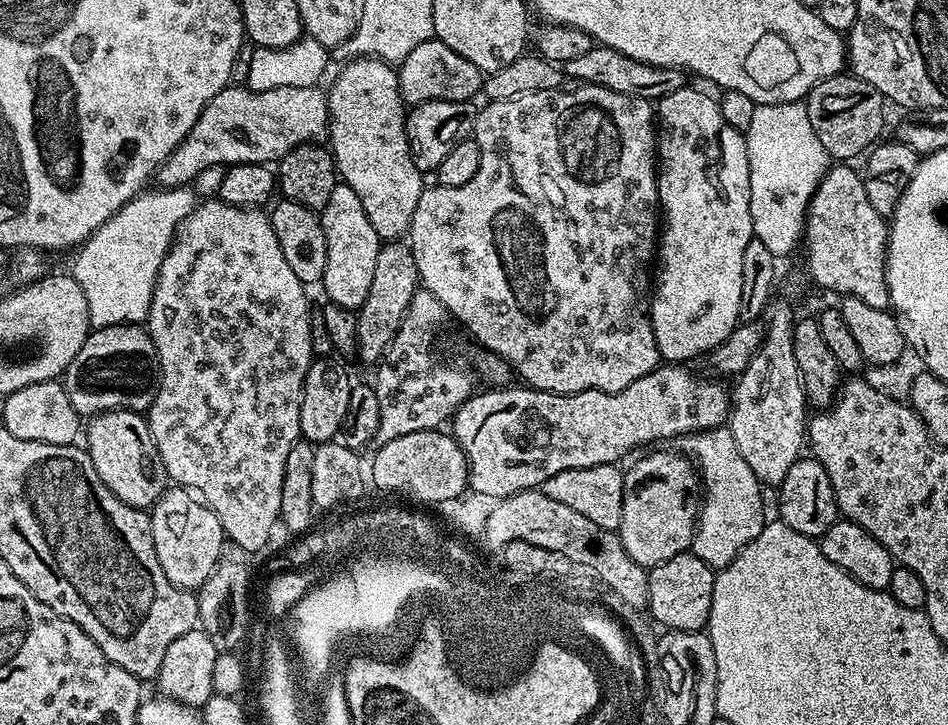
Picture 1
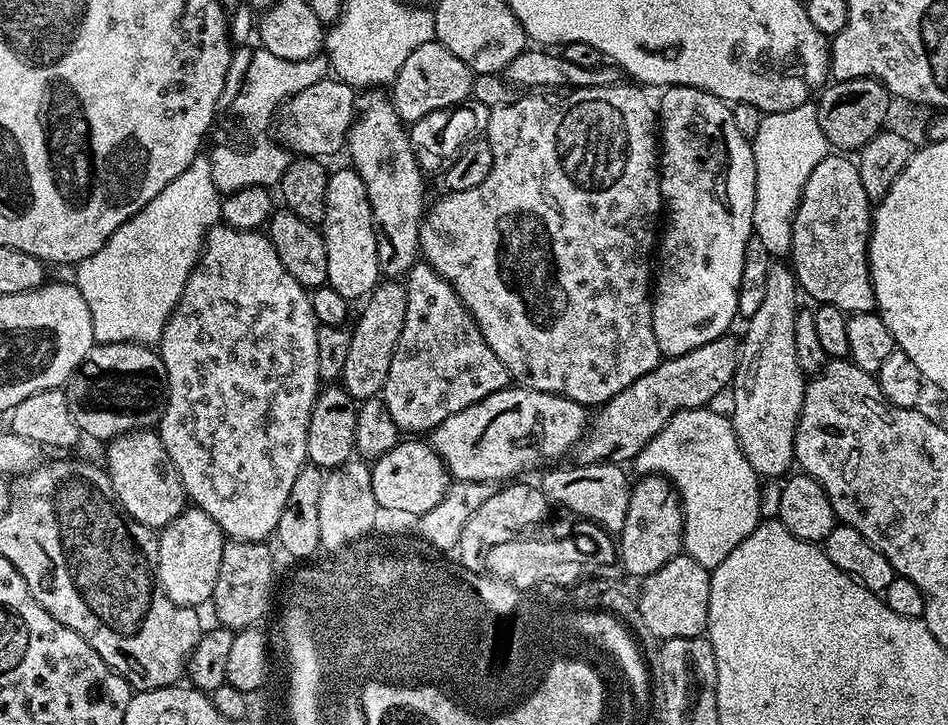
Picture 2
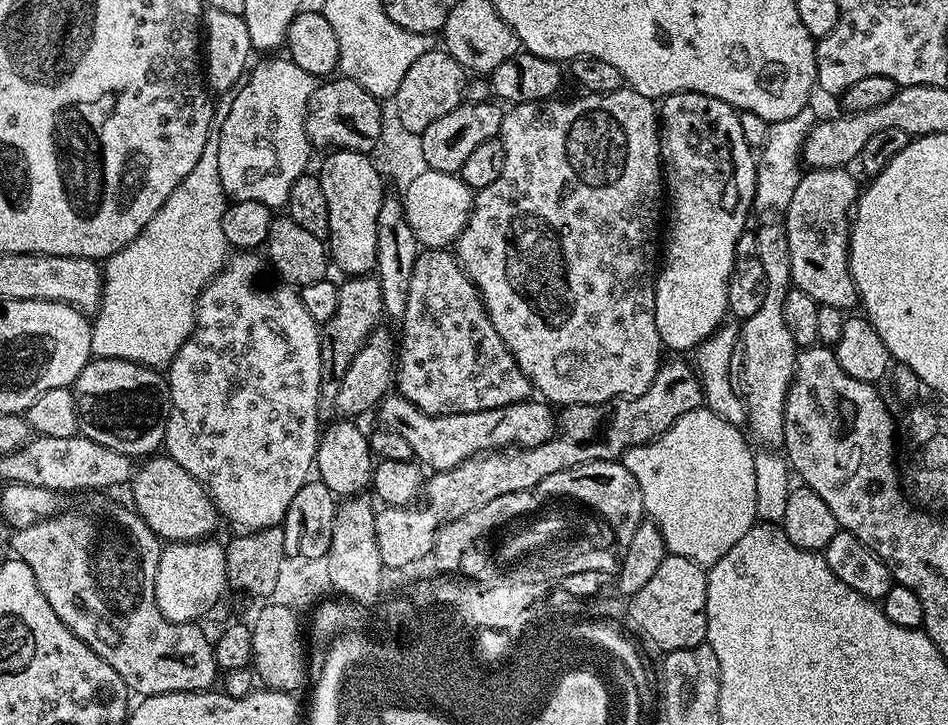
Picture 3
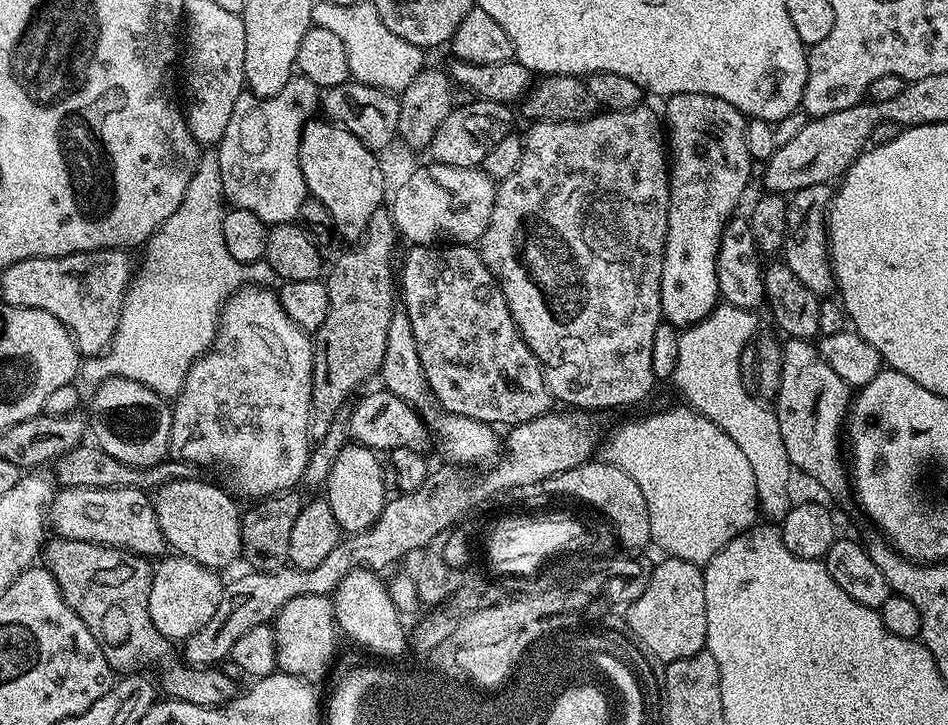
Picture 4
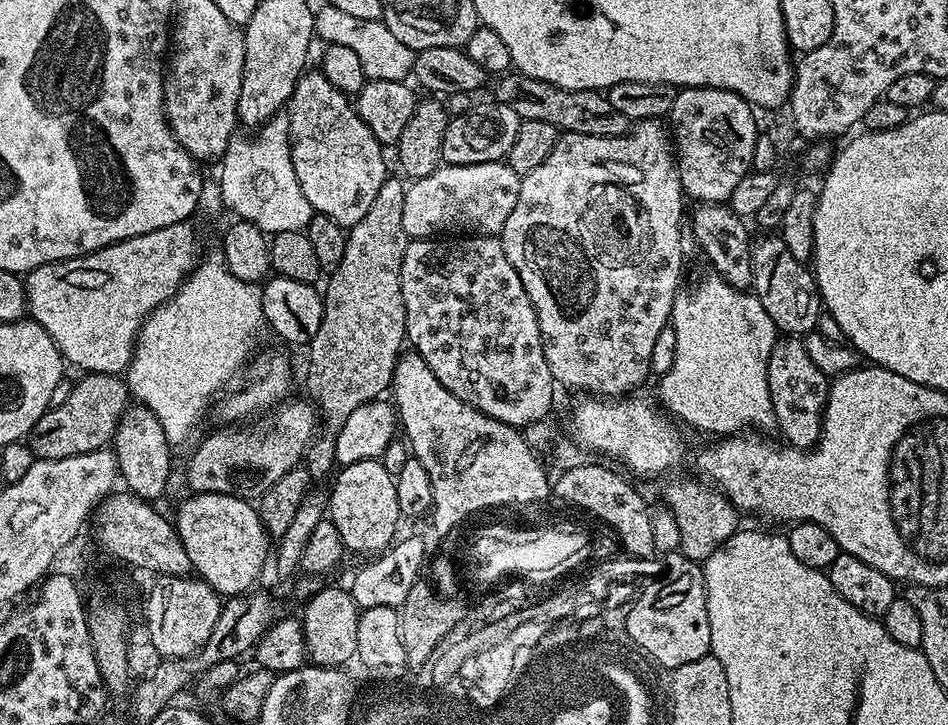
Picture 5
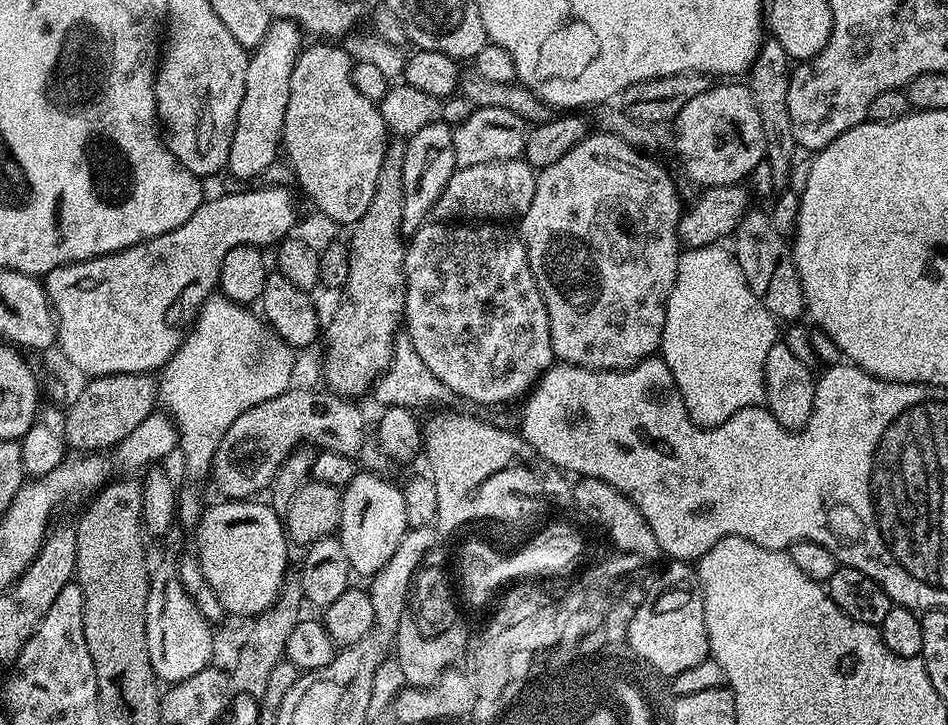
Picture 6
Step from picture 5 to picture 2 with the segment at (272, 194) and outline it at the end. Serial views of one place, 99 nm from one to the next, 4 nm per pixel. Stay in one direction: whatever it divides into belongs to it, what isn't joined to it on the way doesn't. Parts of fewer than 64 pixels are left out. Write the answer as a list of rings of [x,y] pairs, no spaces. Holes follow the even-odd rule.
[[[255,49],[245,72],[244,80],[234,98],[234,112],[240,118],[240,126],[248,135],[248,148],[244,146],[222,146],[212,160],[211,174],[216,189],[221,195],[228,195],[245,189],[246,186],[279,185],[291,155],[280,142],[270,136],[270,124],[274,122],[279,108],[296,93],[300,93],[315,82],[327,79],[330,69],[327,55],[321,54],[302,62],[290,62],[277,58],[270,51]]]

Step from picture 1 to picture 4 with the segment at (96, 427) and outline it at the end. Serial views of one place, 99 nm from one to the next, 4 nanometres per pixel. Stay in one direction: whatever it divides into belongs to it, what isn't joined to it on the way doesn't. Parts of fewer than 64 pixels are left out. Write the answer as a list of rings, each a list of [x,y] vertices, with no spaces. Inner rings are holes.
[[[202,478],[161,484],[155,493],[157,496],[154,496],[154,507],[165,545],[173,553],[213,570],[224,570],[227,564],[240,560],[243,546],[242,508],[232,501],[233,493],[228,492]]]

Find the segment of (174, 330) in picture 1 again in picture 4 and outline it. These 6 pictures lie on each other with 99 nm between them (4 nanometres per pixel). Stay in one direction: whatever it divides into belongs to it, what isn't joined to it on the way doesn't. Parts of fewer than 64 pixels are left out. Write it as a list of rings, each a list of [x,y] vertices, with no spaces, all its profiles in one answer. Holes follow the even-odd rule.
[[[249,286],[240,288],[224,304],[220,311],[220,321],[218,330],[211,348],[204,355],[198,357],[190,366],[186,374],[186,382],[182,386],[179,395],[174,398],[172,404],[172,425],[170,426],[170,442],[168,450],[171,459],[184,461],[195,466],[202,464],[217,464],[220,468],[228,471],[228,480],[233,484],[231,487],[237,493],[244,496],[256,496],[255,498],[265,498],[277,496],[280,493],[291,493],[304,479],[304,471],[308,464],[310,451],[310,429],[312,426],[312,415],[310,406],[312,405],[312,346],[314,340],[303,328],[299,328],[294,322],[290,322],[290,314],[282,310],[282,302],[279,295],[268,286]]]

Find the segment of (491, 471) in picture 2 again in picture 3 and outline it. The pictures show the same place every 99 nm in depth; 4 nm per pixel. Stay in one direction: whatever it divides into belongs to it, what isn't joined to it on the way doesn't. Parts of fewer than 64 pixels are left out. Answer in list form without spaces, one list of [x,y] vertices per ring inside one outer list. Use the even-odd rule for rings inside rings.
[[[399,394],[385,396],[378,405],[379,423],[385,428],[394,430],[394,434],[399,434],[410,445],[413,457],[433,473],[450,470],[482,452],[513,446],[533,448],[545,444],[558,427],[554,412],[552,416],[551,411],[553,412],[553,409],[547,403],[536,398],[529,398],[517,404],[507,404],[504,408],[449,416],[426,414]]]

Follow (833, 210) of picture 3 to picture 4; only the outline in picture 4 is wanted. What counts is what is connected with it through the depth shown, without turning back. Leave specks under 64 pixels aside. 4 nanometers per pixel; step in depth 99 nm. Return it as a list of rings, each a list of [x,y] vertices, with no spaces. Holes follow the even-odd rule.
[[[829,185],[806,186],[806,190],[791,193],[788,205],[788,232],[782,249],[783,263],[794,272],[802,285],[819,298],[829,295],[836,288],[836,276],[832,272],[830,241],[826,213],[832,203],[834,192]]]

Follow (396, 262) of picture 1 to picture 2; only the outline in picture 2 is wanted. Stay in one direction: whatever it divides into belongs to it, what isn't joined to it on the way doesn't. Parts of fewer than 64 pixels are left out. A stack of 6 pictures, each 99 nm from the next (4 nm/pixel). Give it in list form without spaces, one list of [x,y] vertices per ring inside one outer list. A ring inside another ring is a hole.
[[[388,278],[377,284],[372,295],[363,305],[364,313],[350,328],[350,346],[346,350],[346,362],[340,371],[340,380],[353,400],[363,402],[371,396],[380,396],[384,391],[386,374],[390,370],[390,358],[394,358],[394,346],[402,334],[402,322],[406,318],[407,287]]]

